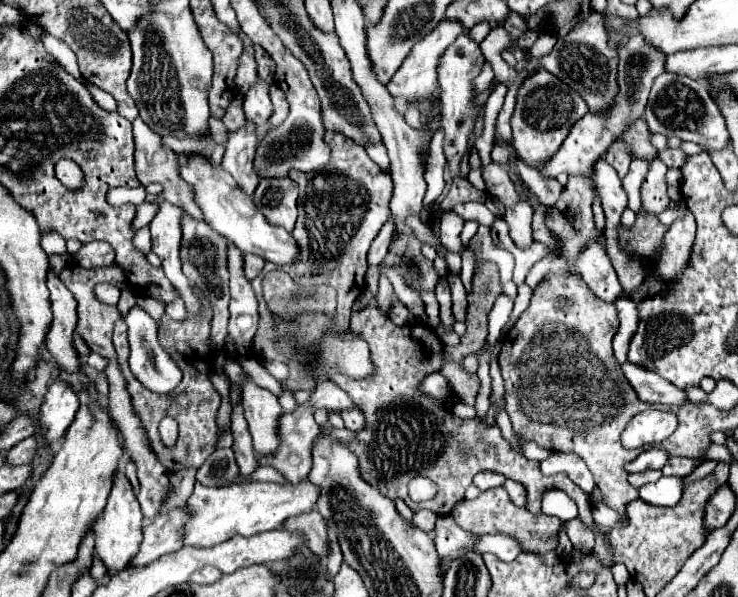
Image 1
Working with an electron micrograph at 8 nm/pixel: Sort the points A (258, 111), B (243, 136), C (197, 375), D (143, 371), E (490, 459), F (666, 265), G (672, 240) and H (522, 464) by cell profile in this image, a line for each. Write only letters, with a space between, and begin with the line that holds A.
A
B
C
D
E H
F G

